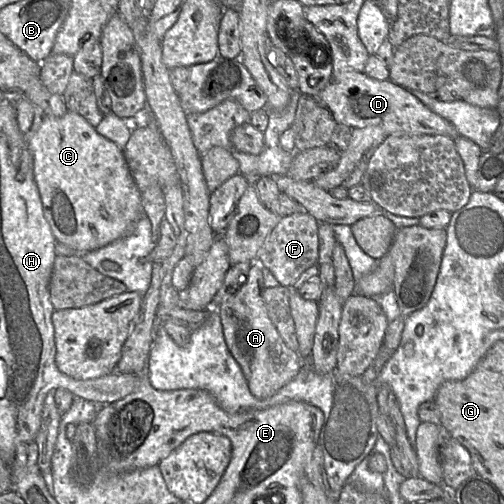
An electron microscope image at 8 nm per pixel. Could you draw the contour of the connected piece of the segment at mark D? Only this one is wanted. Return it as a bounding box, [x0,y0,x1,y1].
[317,69,459,139]

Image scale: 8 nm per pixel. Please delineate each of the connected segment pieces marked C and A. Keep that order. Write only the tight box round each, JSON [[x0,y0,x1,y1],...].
[[28,111,144,253],[218,262,302,399]]

